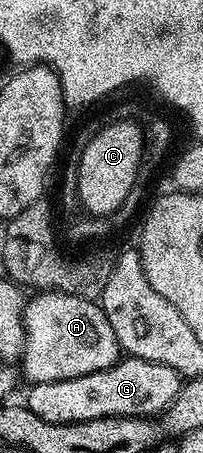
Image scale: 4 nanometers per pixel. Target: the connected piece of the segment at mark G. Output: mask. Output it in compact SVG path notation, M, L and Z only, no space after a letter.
M122 357L103 371L88 373L74 380L33 384L29 388L30 396L24 399L24 403L32 413L53 423L79 423L82 420L103 419L109 415L154 417L170 406L183 382L176 369L168 369L168 365Z

